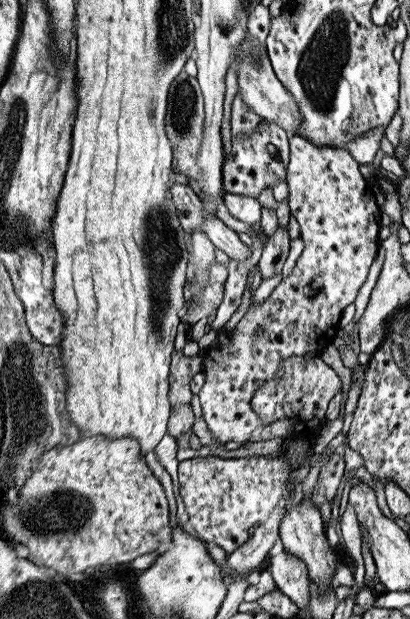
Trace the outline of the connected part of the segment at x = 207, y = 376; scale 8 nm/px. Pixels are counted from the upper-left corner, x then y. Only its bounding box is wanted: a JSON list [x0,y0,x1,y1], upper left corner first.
[200,134,380,444]

